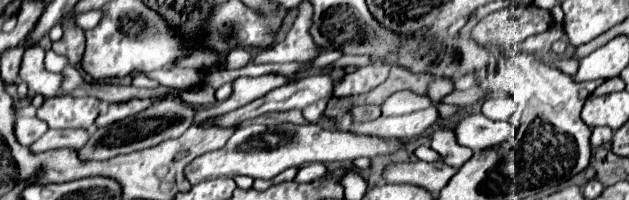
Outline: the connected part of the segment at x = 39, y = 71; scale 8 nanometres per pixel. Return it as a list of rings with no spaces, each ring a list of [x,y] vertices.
[[[32,46],[24,52],[22,66],[20,66],[20,80],[24,80],[30,92],[38,92],[44,98],[56,96],[62,90],[62,74],[52,74],[44,68],[44,48]]]

